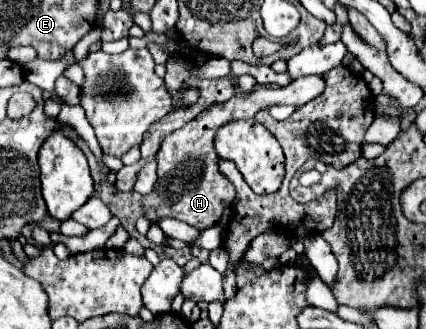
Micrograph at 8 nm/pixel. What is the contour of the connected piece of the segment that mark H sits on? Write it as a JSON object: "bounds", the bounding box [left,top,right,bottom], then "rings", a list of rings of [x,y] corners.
{"bounds":[141,76,325,226],"rings":[[[303,76],[293,80],[285,88],[257,86],[249,94],[239,94],[223,104],[215,104],[213,108],[207,108],[195,120],[191,120],[177,132],[165,136],[157,152],[157,188],[153,188],[153,192],[145,194],[141,200],[143,216],[151,224],[157,224],[161,218],[177,218],[191,226],[217,224],[223,210],[229,208],[229,204],[237,194],[233,184],[219,170],[219,156],[215,154],[215,148],[213,148],[217,130],[233,120],[249,120],[259,110],[269,108],[273,104],[303,106],[315,96],[319,96],[323,88],[325,88],[325,82],[321,76]]]}

